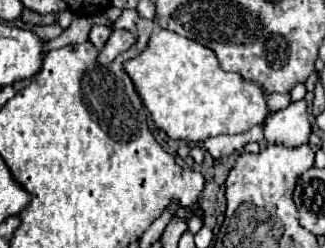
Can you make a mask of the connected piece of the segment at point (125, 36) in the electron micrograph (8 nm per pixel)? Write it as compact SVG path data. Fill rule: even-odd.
M114 29L110 39L104 43L104 47L98 51L98 63L100 65L108 65L110 61L114 61L120 53L124 53L130 45L134 45L136 39L130 31L122 31L122 29Z

